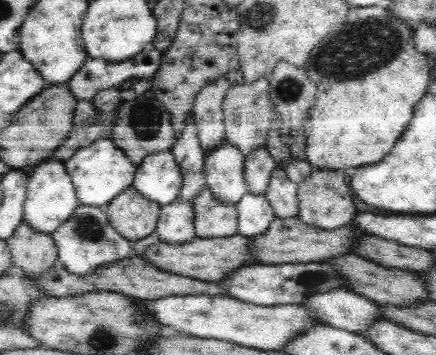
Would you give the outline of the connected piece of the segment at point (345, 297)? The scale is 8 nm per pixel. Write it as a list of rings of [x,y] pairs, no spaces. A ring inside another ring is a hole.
[[[350,289],[313,294],[301,305],[317,320],[362,336],[376,319],[384,319],[377,303]]]

